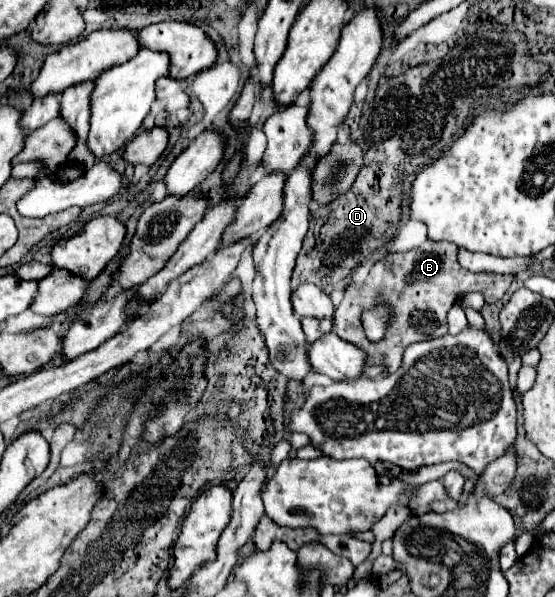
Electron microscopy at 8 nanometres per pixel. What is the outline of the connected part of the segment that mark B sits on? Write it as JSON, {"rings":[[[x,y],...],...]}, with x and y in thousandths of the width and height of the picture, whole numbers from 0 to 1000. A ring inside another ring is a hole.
{"rings":[[[769,402],[748,419],[697,425],[697,432],[683,436],[668,449],[650,482],[629,479],[622,486],[622,499],[604,519],[607,563],[658,586],[665,613],[694,610],[701,623],[712,623],[715,616],[723,616],[723,600],[737,576],[795,566],[805,559],[805,523],[834,492],[867,489],[877,509],[903,503],[921,479],[921,462],[903,462],[885,456],[849,459],[827,442],[823,425],[827,415],[802,402],[795,405]],[[683,509],[708,519],[708,536],[701,539],[694,563],[679,573],[668,573],[661,570],[658,553],[650,549],[650,523],[676,516]]]}

